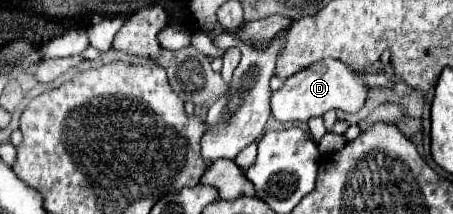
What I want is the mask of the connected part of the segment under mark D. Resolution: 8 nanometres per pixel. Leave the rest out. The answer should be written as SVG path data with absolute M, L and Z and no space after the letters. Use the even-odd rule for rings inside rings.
M325 59L319 61L303 73L295 73L289 77L279 91L271 93L271 115L281 123L293 123L293 121L309 121L311 117L321 117L329 109L343 109L349 113L355 113L363 107L367 99L367 83L363 75L353 73L349 67L345 67L341 61Z

